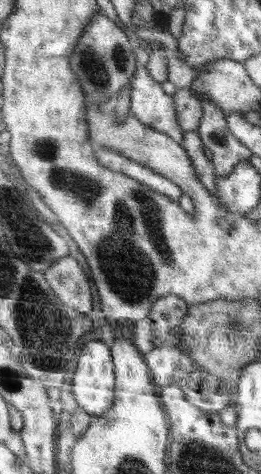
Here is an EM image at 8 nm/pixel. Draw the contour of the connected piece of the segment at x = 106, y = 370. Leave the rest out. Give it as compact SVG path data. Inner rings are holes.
M91 341L81 349L71 382L73 396L86 413L101 416L113 406L115 397L111 350L103 341Z

